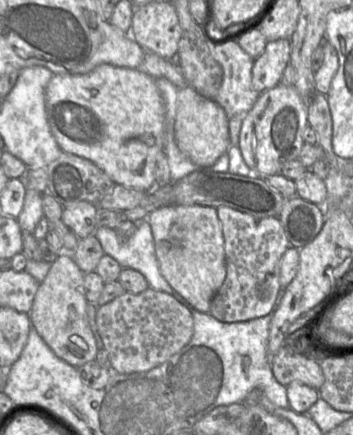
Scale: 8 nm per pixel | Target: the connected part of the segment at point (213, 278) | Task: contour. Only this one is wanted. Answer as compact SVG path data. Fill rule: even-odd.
M171 205L148 215L160 272L194 309L209 313L212 298L226 277L224 237L216 208Z

